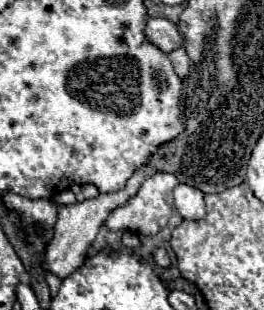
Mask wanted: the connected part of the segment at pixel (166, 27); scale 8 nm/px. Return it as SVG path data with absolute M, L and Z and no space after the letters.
M161 17L149 19L145 33L147 33L147 39L165 53L175 51L175 49L183 47L183 43L185 43L179 27L175 23L171 23L169 19L161 19Z

